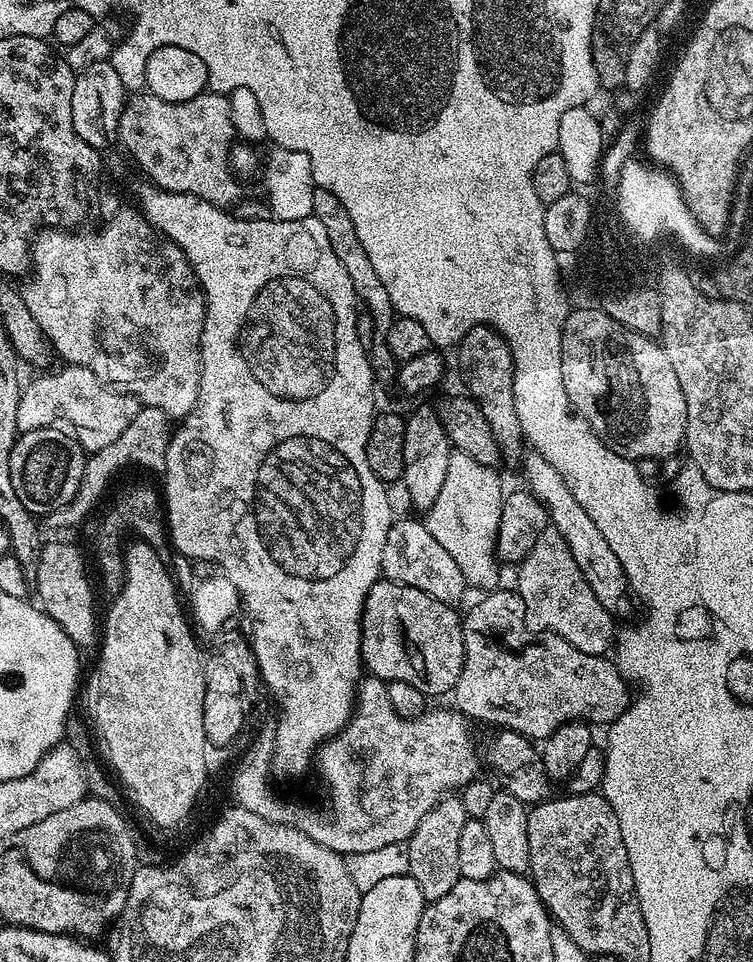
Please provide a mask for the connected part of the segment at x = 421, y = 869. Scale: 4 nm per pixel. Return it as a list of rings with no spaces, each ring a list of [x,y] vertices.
[[[448,794],[437,799],[435,806],[418,822],[418,830],[406,841],[410,866],[408,875],[418,882],[418,890],[422,890],[425,901],[431,902],[442,898],[442,894],[450,894],[454,886],[459,882],[458,870],[458,841],[462,835],[462,826],[466,826],[469,816],[463,805],[461,797],[456,794]]]

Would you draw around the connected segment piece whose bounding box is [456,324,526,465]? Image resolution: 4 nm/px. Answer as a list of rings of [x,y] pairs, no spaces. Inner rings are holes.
[[[475,324],[463,336],[458,345],[456,360],[465,368],[464,384],[467,395],[479,404],[482,418],[486,418],[490,430],[500,447],[500,455],[505,461],[519,465],[526,451],[526,441],[522,422],[518,422],[518,410],[514,410],[514,362],[510,346],[495,328],[487,324]]]

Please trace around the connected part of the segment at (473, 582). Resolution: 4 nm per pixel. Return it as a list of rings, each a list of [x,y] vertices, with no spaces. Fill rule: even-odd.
[[[453,451],[450,467],[446,470],[446,482],[442,482],[442,494],[438,502],[427,509],[426,523],[430,534],[438,538],[450,558],[458,562],[464,581],[473,589],[492,590],[500,580],[501,565],[496,558],[496,535],[504,509],[505,489],[500,489],[500,476],[496,468],[476,462],[470,454]]]

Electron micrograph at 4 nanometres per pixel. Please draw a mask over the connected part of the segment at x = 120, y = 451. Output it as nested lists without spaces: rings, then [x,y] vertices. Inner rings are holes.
[[[141,407],[138,414],[118,434],[110,446],[102,446],[102,450],[91,453],[84,462],[84,477],[80,479],[80,488],[76,491],[76,496],[64,508],[59,508],[49,512],[46,520],[56,528],[72,528],[75,524],[80,524],[96,508],[96,503],[104,496],[104,491],[108,488],[108,483],[119,474],[123,468],[145,468],[148,472],[163,473],[166,466],[166,450],[168,443],[172,440],[174,431],[173,421],[162,410],[157,408]]]

